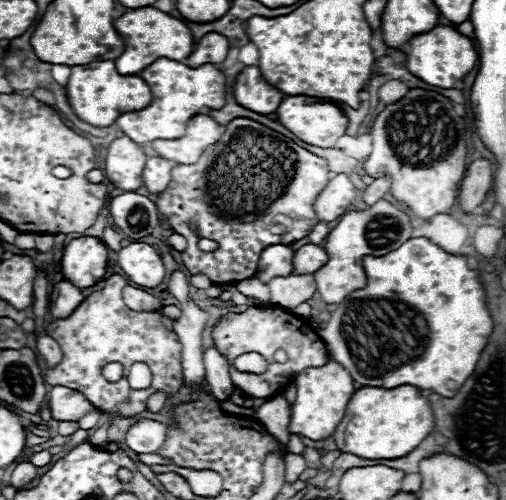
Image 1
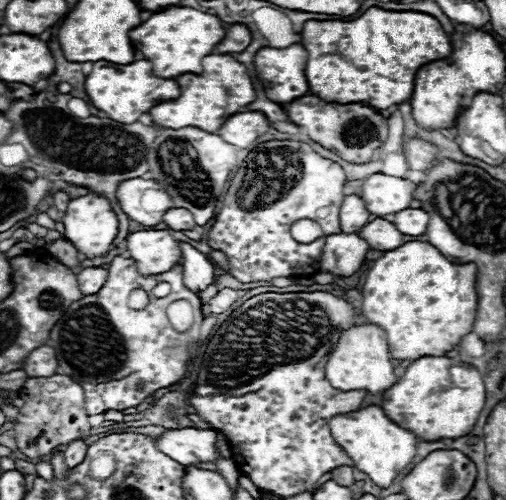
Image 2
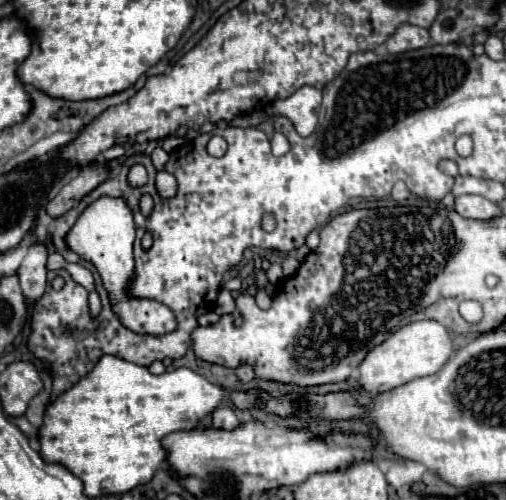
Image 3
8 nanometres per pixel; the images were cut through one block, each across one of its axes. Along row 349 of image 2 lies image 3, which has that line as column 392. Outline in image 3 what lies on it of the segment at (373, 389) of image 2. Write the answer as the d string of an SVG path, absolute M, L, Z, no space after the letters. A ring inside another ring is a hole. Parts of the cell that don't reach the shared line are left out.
M434 320L410 322L402 326L400 330L396 330L386 342L382 342L372 352L368 352L368 356L360 364L360 384L370 394L392 390L414 378L436 374L446 364L446 360L452 356L452 352L454 352L452 336L442 324Z

